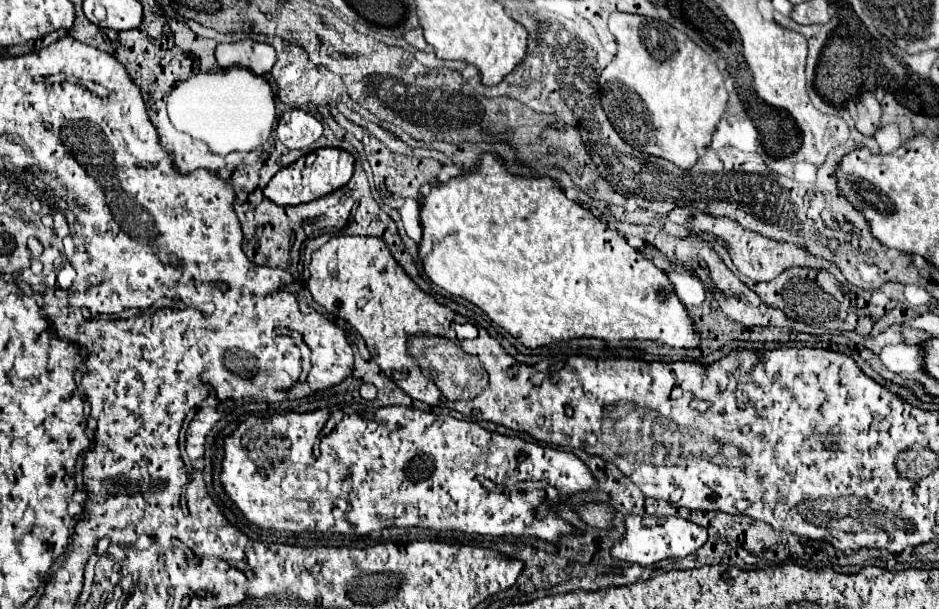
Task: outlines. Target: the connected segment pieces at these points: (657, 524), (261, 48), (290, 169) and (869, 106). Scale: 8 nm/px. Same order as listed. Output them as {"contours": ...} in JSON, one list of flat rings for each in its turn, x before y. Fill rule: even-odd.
{"contours":[[[628,516,626,518,626,536,622,542,616,542,612,546,612,556,620,558,630,564,640,564,640,566,650,566,654,562,660,562,664,558,674,558,674,556,688,556,696,552,708,538,706,528,696,526,690,520,684,520,680,516]],[[248,38,236,44,218,44,216,60,222,70,240,66,252,70,258,76,264,76,272,70,276,62,276,52,270,44,260,44]],[[320,148,320,156,314,160,314,164,308,166,306,158,300,158,294,164,282,168,266,186,264,196,278,206,298,206,322,198,326,194,332,194,334,190,340,190,352,178,352,172,354,172,354,156,350,152,338,148]],[[864,92,856,104,856,112,858,112,856,128,864,136,874,136,876,130,880,128,880,116,882,116,882,108,876,96,872,92]]]}

